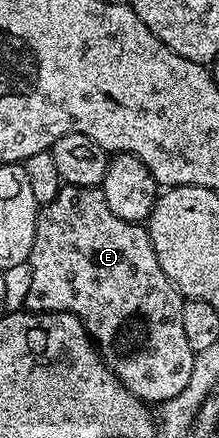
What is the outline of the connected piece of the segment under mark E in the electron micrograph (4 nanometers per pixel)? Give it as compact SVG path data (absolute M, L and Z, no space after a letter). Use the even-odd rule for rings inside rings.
M61 186L59 193L54 197L54 201L43 204L39 208L36 216L36 232L34 233L34 245L27 262L30 269L30 293L26 293L24 307L29 311L37 313L42 311L65 311L82 321L82 325L93 340L98 344L100 357L104 364L120 379L121 385L130 389L134 397L143 399L149 405L167 405L171 399L178 397L182 389L186 389L186 381L190 381L190 373L194 369L196 355L190 349L190 341L186 341L186 333L182 333L182 305L184 296L180 290L162 273L162 265L158 265L158 257L154 253L154 245L148 236L147 226L130 221L122 221L111 211L110 205L106 205L106 197L100 187L70 187Z

